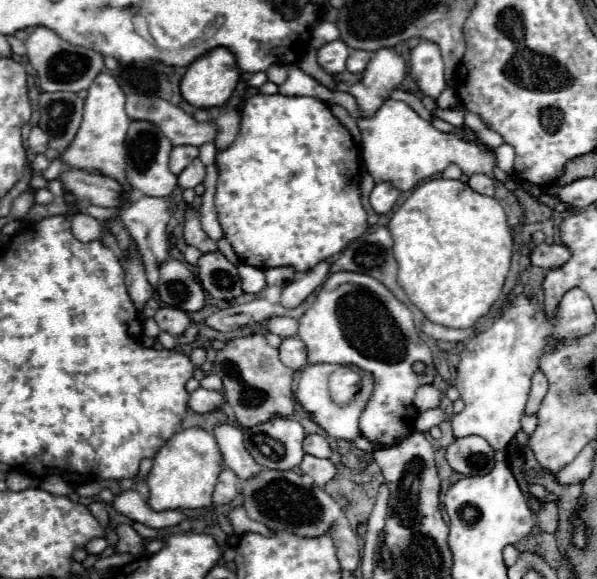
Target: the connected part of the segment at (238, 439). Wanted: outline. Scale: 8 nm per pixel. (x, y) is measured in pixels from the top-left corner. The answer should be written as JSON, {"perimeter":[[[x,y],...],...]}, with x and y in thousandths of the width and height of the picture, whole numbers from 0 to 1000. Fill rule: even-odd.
{"perimeter":[[[365,732],[358,739],[358,756],[365,763],[365,774],[375,791],[375,805],[395,815],[402,829],[415,829],[415,822],[429,822],[429,815],[439,815],[436,801],[415,788],[415,777],[409,774],[405,746],[385,732]]]}

